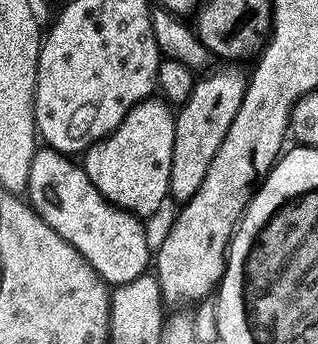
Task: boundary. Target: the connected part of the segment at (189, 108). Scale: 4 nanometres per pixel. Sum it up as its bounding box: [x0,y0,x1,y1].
[169,66,248,202]

